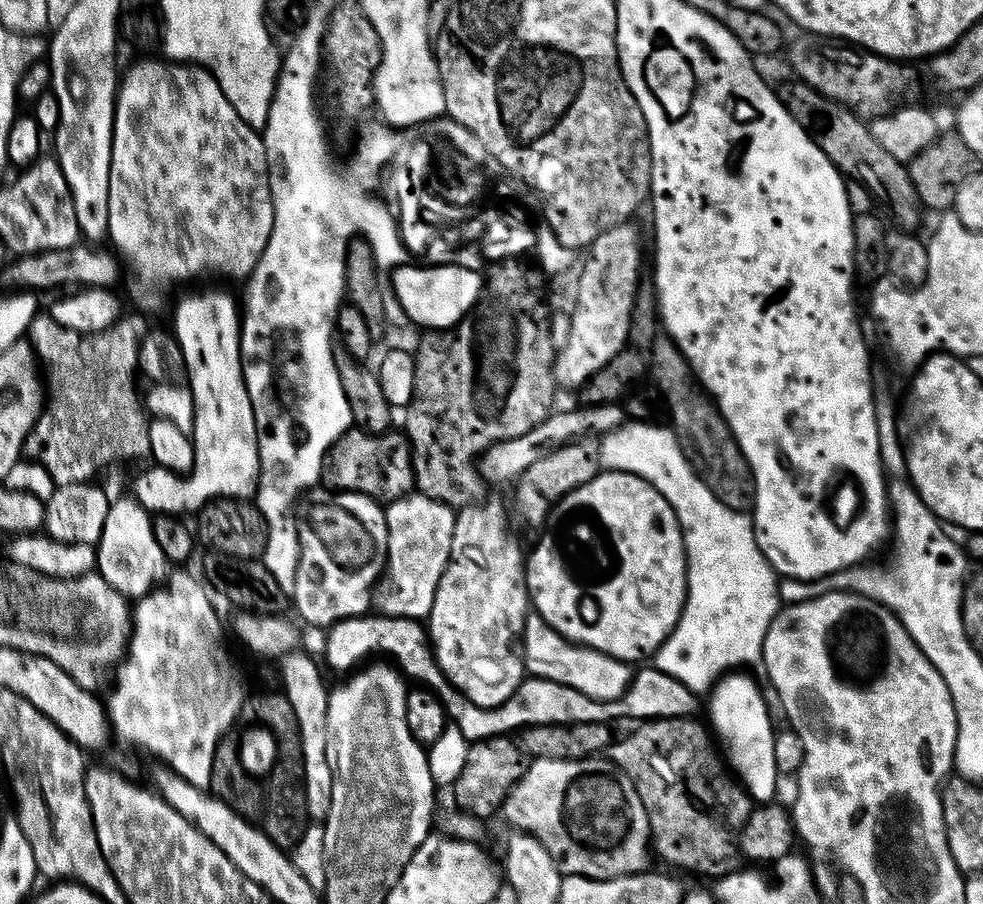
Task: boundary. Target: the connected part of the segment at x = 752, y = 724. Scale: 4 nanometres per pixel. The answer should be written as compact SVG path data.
M728 674L723 677L711 689L710 695L707 697L708 700L708 716L710 719L712 719L711 727L714 729L716 727L716 732L718 735L720 735L720 740L722 743L724 743L724 748L726 751L728 751L728 756L726 755L726 760L729 765L734 769L736 767L735 775L738 777L739 783L743 784L748 795L752 797L753 801L756 802L772 802L775 800L772 800L776 796L776 779L778 779L778 773L776 771L776 763L774 762L774 742L776 741L776 732L774 731L774 727L772 728L772 716L770 713L768 713L768 704L766 701L764 701L764 696L762 693L760 693L760 688L758 685L755 684L754 681L751 680L748 676L740 676L744 674Z

